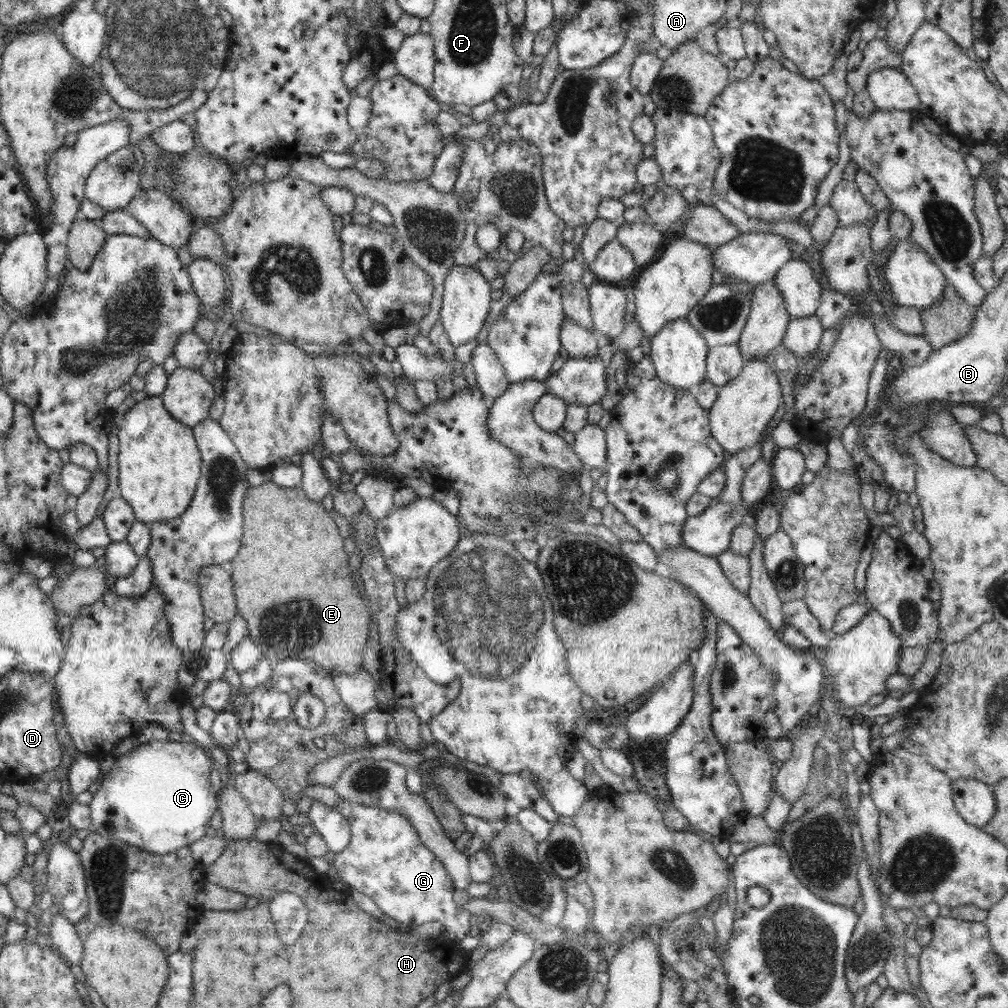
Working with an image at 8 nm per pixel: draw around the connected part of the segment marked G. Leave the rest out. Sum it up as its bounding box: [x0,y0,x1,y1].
[332,800,474,944]

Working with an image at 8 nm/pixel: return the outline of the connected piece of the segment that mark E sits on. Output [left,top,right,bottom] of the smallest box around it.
[228,479,371,678]

